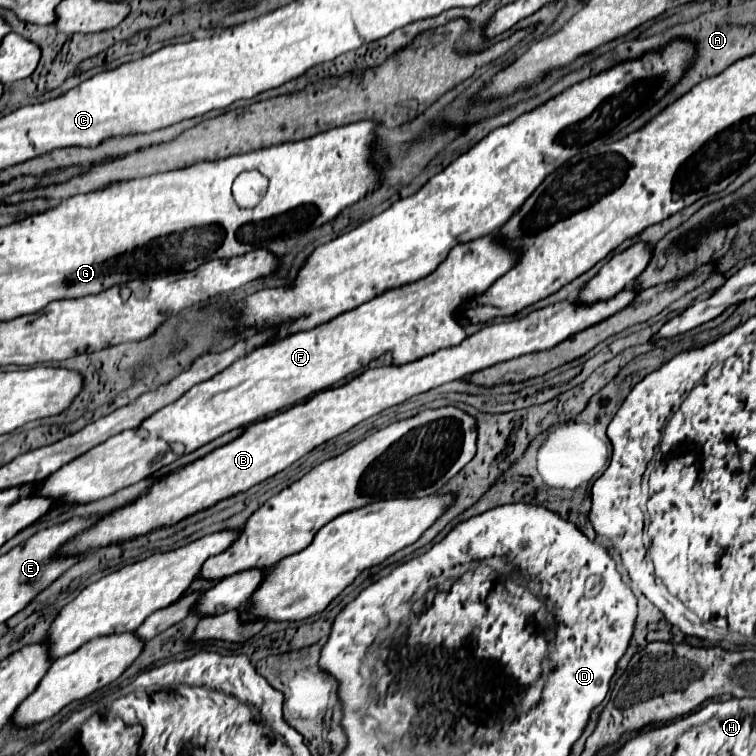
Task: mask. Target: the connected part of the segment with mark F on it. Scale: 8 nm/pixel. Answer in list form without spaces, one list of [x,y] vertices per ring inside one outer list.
[[[494,236],[458,244],[430,276],[390,288],[312,330],[252,350],[220,374],[192,386],[180,400],[158,410],[138,428],[124,430],[68,462],[40,482],[34,494],[52,498],[56,506],[92,504],[130,484],[150,478],[156,470],[234,428],[244,428],[268,414],[294,406],[310,394],[328,390],[384,352],[392,352],[392,364],[402,366],[442,348],[458,346],[468,334],[454,318],[456,308],[488,290],[516,264],[516,260],[518,254],[506,250]]]

